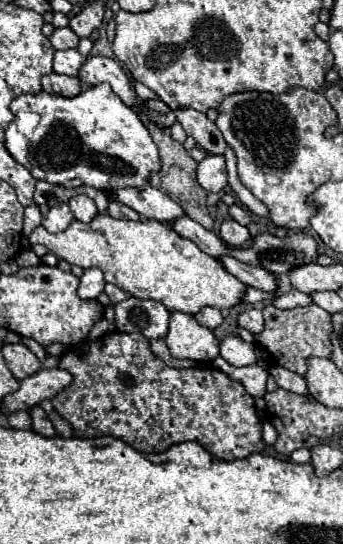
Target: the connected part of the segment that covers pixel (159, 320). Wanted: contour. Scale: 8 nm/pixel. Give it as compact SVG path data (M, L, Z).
M126 298L116 304L116 328L120 332L140 332L148 338L164 338L168 334L170 312L158 300Z

